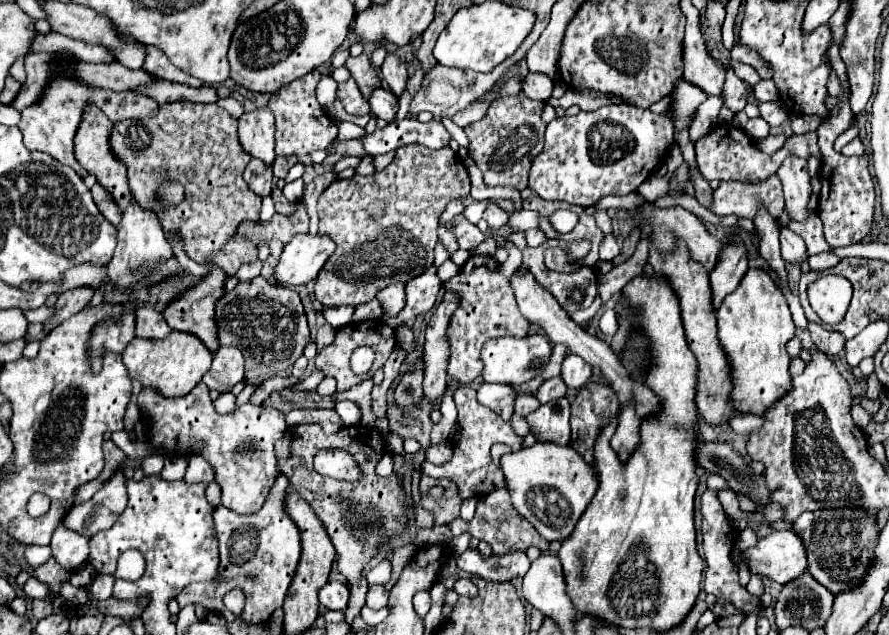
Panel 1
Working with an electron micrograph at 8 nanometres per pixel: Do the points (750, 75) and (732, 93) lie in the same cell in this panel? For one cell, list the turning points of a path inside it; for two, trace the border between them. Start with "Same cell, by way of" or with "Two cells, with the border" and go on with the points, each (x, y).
Two cells, with the border (730, 65), (732, 66), (734, 73), (747, 84)

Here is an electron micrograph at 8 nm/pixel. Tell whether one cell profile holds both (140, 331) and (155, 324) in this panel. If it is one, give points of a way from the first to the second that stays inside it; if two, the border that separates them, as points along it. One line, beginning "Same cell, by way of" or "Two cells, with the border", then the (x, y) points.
Same cell, by way of (147, 327)

